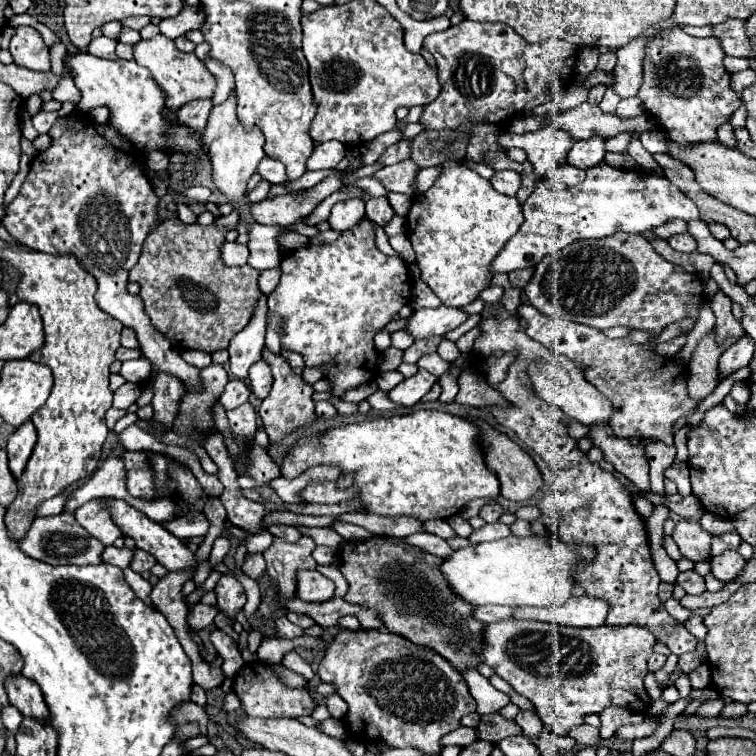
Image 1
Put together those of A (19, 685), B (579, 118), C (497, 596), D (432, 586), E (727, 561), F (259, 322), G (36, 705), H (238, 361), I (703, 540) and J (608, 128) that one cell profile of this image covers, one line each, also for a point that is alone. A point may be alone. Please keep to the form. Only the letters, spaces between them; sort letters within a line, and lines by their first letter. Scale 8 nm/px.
A G
B J
C
D
E
F H
I

